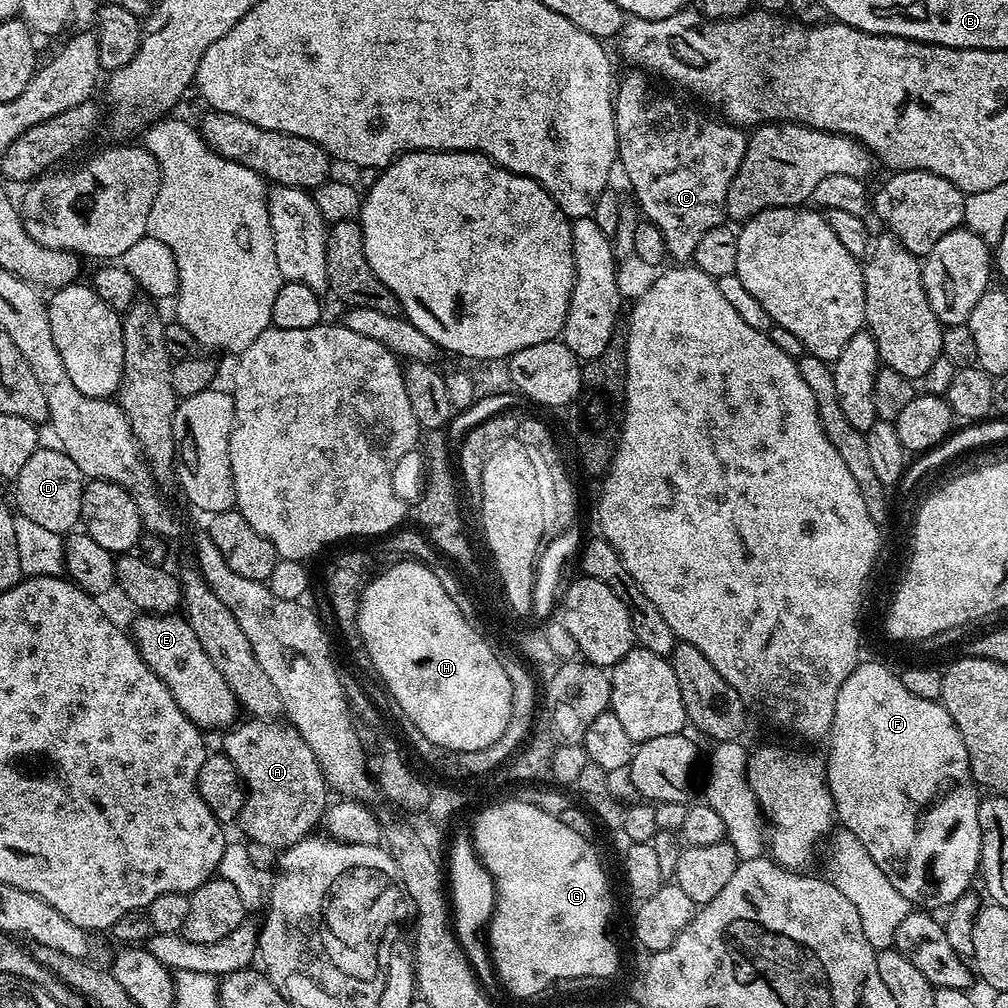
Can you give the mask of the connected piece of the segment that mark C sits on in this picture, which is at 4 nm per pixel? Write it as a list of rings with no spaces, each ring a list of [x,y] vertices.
[[[628,71],[632,72],[626,73],[621,80],[619,77],[614,88],[618,164],[624,167],[636,191],[641,208],[639,211],[644,211],[647,220],[662,230],[669,257],[676,262],[688,262],[692,260],[698,246],[698,238],[702,238],[706,230],[725,223],[730,182],[734,182],[734,174],[738,174],[738,166],[742,166],[748,136],[743,127],[729,124],[720,118],[715,120],[712,116],[703,116],[698,109],[687,108],[668,96],[655,96],[648,92],[649,77],[643,71]]]

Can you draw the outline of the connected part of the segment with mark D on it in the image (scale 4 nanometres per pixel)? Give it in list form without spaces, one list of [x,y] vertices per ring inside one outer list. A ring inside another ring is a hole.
[[[41,446],[34,454],[30,454],[26,466],[22,466],[20,473],[14,477],[16,484],[14,504],[19,515],[38,522],[43,529],[68,534],[81,523],[80,511],[85,483],[86,477],[80,473],[78,466],[74,466],[74,462],[63,450],[56,446],[53,448]]]

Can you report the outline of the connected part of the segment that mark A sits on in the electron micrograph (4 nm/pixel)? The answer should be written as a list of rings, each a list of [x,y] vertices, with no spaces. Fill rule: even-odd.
[[[268,718],[260,720],[244,720],[231,725],[223,733],[223,755],[234,762],[240,779],[244,781],[244,808],[240,812],[238,828],[241,828],[250,839],[264,848],[283,850],[305,839],[323,821],[325,809],[330,804],[330,789],[324,771],[320,769],[314,750],[310,750],[307,742],[296,733],[296,729],[287,723],[273,722]]]

